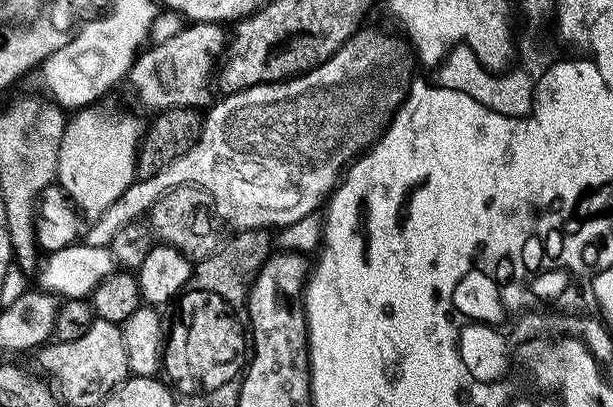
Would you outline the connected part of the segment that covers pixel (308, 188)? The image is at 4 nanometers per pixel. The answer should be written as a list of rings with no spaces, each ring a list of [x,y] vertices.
[[[362,28],[328,60],[306,74],[221,96],[204,111],[201,135],[196,144],[155,176],[133,181],[103,216],[88,223],[89,231],[86,234],[84,231],[83,242],[110,247],[121,228],[148,215],[161,195],[174,186],[195,186],[204,190],[212,205],[214,202],[218,212],[233,225],[234,231],[282,228],[314,213],[332,194],[346,166],[380,138],[408,94],[413,79],[413,58],[406,41],[398,38],[373,28]]]

